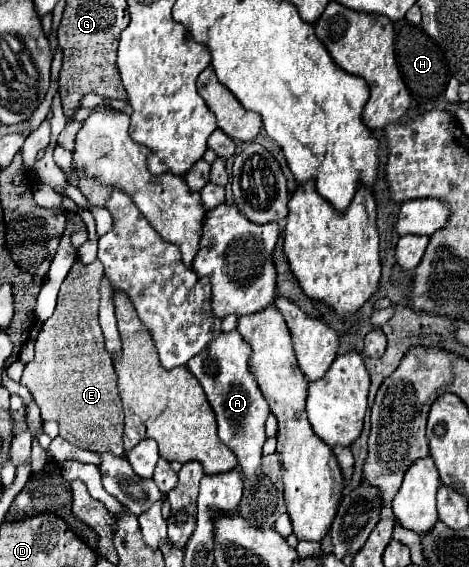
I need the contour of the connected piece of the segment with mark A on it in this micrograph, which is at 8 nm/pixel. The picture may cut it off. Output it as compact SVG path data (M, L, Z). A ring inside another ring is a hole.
M230 331L230 333L220 333L218 339L212 339L206 345L206 351L190 359L188 371L204 387L204 393L216 413L220 441L238 455L242 473L246 477L252 477L262 473L260 459L262 459L262 445L266 441L264 421L270 415L270 409L266 399L258 391L254 375L248 369L248 359L250 359L250 347L242 343L238 331Z

